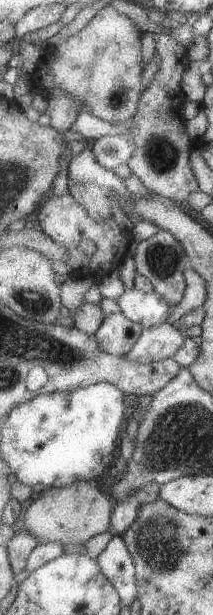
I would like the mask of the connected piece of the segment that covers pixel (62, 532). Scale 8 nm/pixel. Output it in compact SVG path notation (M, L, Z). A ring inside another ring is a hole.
M74 481L66 487L50 487L35 498L26 512L26 526L41 543L57 541L85 545L93 537L112 530L116 502L103 494L96 483Z

